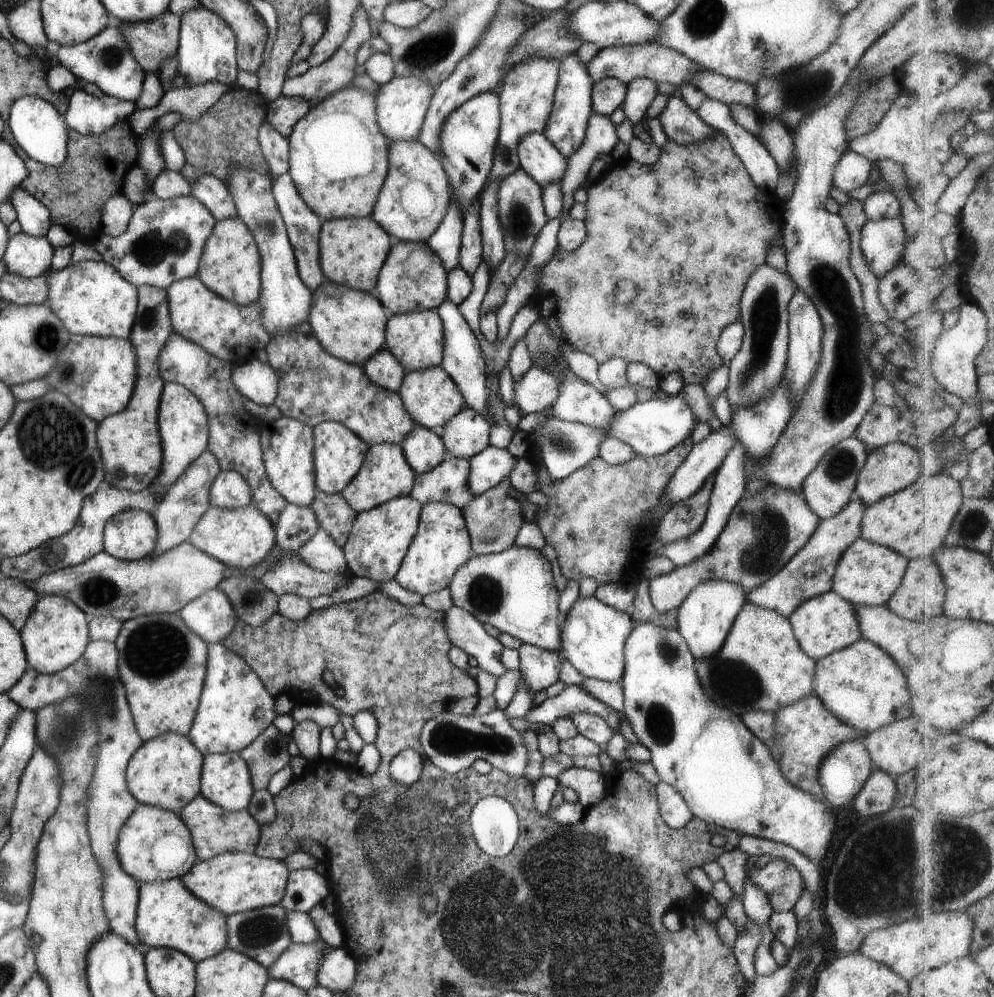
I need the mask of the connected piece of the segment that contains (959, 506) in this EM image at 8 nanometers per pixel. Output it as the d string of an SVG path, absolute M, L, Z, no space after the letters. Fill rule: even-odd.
M948 474L924 475L906 488L867 506L860 526L860 538L878 546L886 546L912 560L926 554L932 556L947 544L948 535L963 509L963 482Z

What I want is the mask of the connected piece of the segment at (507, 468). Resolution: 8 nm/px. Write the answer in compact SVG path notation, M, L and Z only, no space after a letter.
M490 445L480 454L469 458L469 462L468 490L475 497L508 478L518 458L508 448Z

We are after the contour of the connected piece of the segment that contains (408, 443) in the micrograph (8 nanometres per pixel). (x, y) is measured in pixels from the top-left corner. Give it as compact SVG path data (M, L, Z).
M418 424L400 445L408 464L416 474L432 470L448 455L439 432Z

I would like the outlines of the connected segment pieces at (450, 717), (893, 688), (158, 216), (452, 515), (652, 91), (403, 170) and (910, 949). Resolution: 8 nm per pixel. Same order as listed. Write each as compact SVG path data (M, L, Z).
M445 709L424 723L420 751L434 766L450 774L470 767L479 757L512 778L524 778L528 766L528 748L524 744L524 734L510 726L504 711L500 709L482 716L457 715Z
M862 638L816 661L812 692L840 722L864 734L912 714L904 672L890 654Z
M192 195L167 199L153 196L136 205L126 230L114 238L100 232L90 242L102 261L120 272L120 276L138 286L167 288L177 280L196 276L206 240L210 238L216 219Z
M429 502L422 505L418 532L402 559L395 579L406 590L423 597L449 587L456 570L473 555L471 538L462 509L445 502Z
M634 78L627 84L626 98L621 106L626 119L634 126L646 123L646 112L659 94L658 83L650 78Z
M417 140L389 143L389 168L371 217L395 241L425 243L444 220L450 206L451 184L439 158Z
M968 911L926 913L864 936L859 953L890 966L904 980L911 981L924 970L934 972L940 966L970 957L975 941L976 921Z

